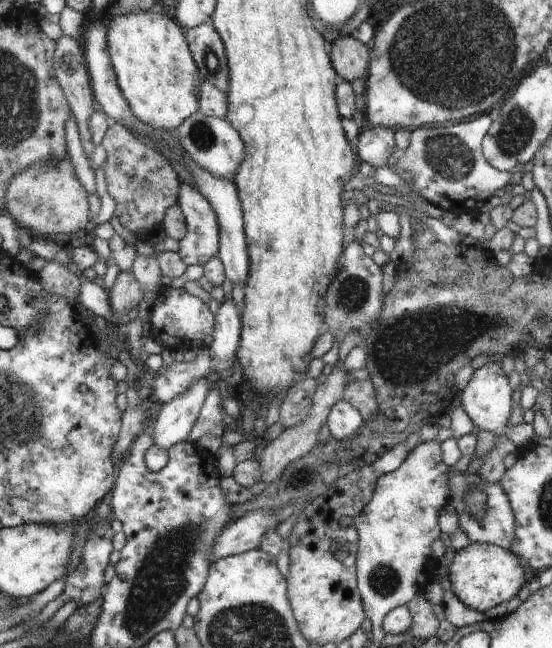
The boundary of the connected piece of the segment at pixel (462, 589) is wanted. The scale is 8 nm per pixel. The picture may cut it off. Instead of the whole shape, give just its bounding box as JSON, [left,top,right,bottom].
[449,542,526,613]

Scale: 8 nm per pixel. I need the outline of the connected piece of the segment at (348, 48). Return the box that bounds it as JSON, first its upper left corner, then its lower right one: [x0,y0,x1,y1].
[330,35,371,84]

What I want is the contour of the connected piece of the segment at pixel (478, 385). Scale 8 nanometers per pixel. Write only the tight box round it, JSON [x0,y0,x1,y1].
[460,360,513,435]

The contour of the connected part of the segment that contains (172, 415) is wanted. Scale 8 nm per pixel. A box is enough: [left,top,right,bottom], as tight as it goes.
[152,377,208,450]

